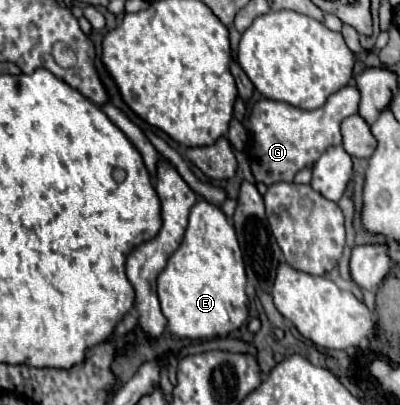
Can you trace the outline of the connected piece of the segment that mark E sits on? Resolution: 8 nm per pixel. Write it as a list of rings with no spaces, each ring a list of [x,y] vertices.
[[[200,200],[190,210],[184,240],[158,276],[158,298],[174,340],[226,336],[246,322],[248,296],[244,260],[236,232],[218,206]]]

